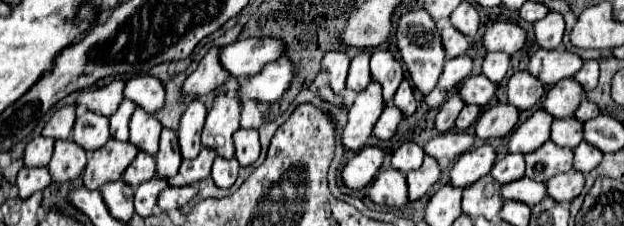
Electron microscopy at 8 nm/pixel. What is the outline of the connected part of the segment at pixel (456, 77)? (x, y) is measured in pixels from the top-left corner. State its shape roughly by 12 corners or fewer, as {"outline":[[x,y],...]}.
{"outline":[[469,54],[447,60],[435,92],[427,98],[431,106],[441,104],[471,76]]}

